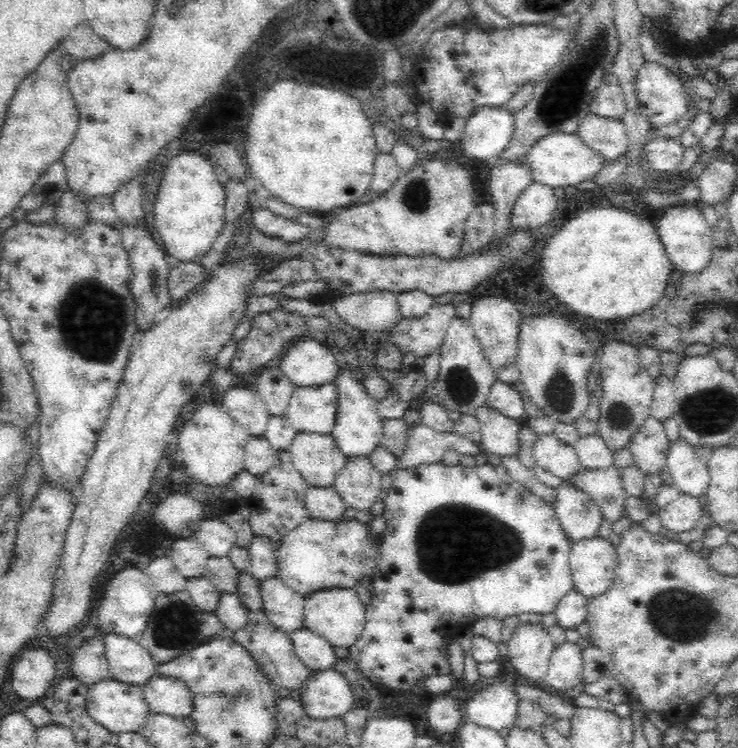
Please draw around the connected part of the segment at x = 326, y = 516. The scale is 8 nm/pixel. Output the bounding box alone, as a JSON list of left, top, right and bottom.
[305,487,347,522]

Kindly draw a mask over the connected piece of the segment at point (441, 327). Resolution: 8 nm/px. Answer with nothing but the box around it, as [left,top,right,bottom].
[390,304,456,359]

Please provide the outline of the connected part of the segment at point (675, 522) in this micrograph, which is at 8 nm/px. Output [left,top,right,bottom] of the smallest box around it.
[654,494,701,533]

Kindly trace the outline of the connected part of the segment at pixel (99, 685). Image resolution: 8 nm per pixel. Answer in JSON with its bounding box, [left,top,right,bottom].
[85,678,151,732]

